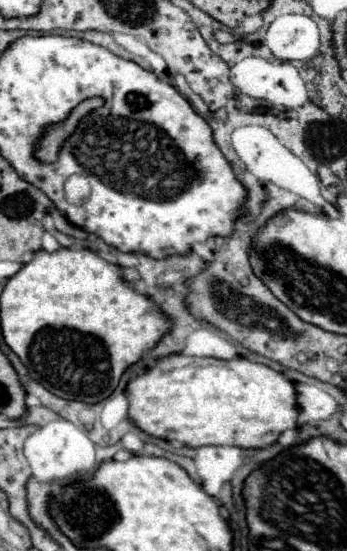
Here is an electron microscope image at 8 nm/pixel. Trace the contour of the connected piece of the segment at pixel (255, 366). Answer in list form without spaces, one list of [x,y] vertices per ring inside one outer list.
[[[172,354],[162,360],[146,374],[136,376],[128,382],[126,396],[130,402],[130,418],[140,430],[162,440],[178,440],[186,446],[206,444],[228,444],[240,448],[266,448],[272,446],[284,430],[298,428],[298,402],[294,384],[282,374],[264,364],[250,362],[246,358],[236,360],[214,360],[214,358],[192,358],[184,354]]]

